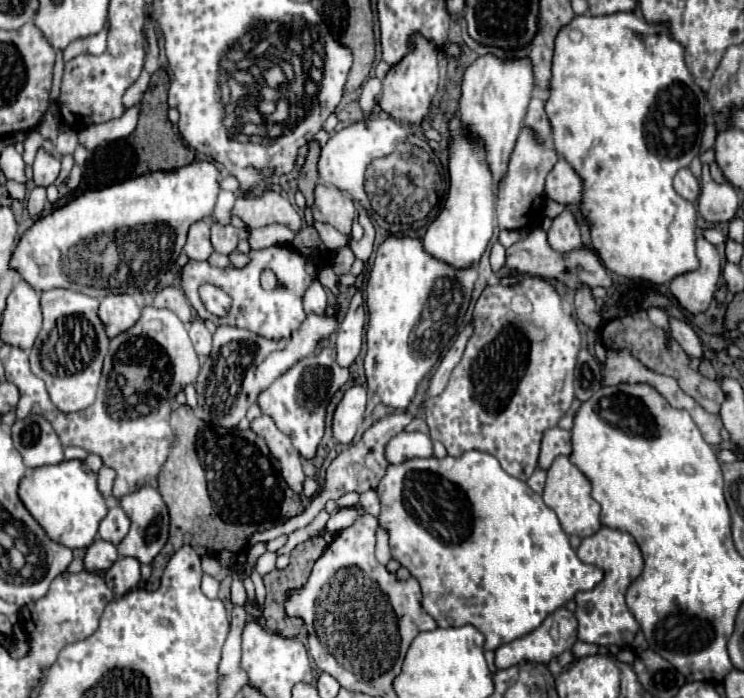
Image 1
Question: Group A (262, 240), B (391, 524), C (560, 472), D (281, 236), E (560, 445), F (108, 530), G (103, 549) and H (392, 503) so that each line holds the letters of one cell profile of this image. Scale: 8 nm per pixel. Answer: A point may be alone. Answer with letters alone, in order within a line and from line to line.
A D
B H
C
E
F
G

